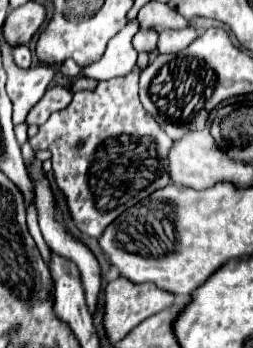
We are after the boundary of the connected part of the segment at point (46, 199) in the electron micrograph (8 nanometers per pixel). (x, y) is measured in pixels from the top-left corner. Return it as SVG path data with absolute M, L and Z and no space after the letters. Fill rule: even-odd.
M36 157L32 159L28 171L30 171L30 177L32 177L32 181L34 181L34 189L36 189L38 223L40 223L44 241L50 245L50 249L56 249L56 253L60 253L60 255L64 255L64 257L68 257L68 259L72 257L74 263L80 267L80 271L82 271L82 275L84 275L82 281L84 281L84 285L86 285L84 289L86 289L86 297L88 297L88 307L90 307L90 311L94 311L94 307L96 307L96 297L98 297L98 289L100 289L100 267L98 267L98 261L96 261L96 257L92 255L92 251L90 251L84 243L80 243L78 239L74 239L74 237L56 221L56 213L54 213L54 195L52 195L50 183L48 183L44 171L42 171L42 163L40 163Z

